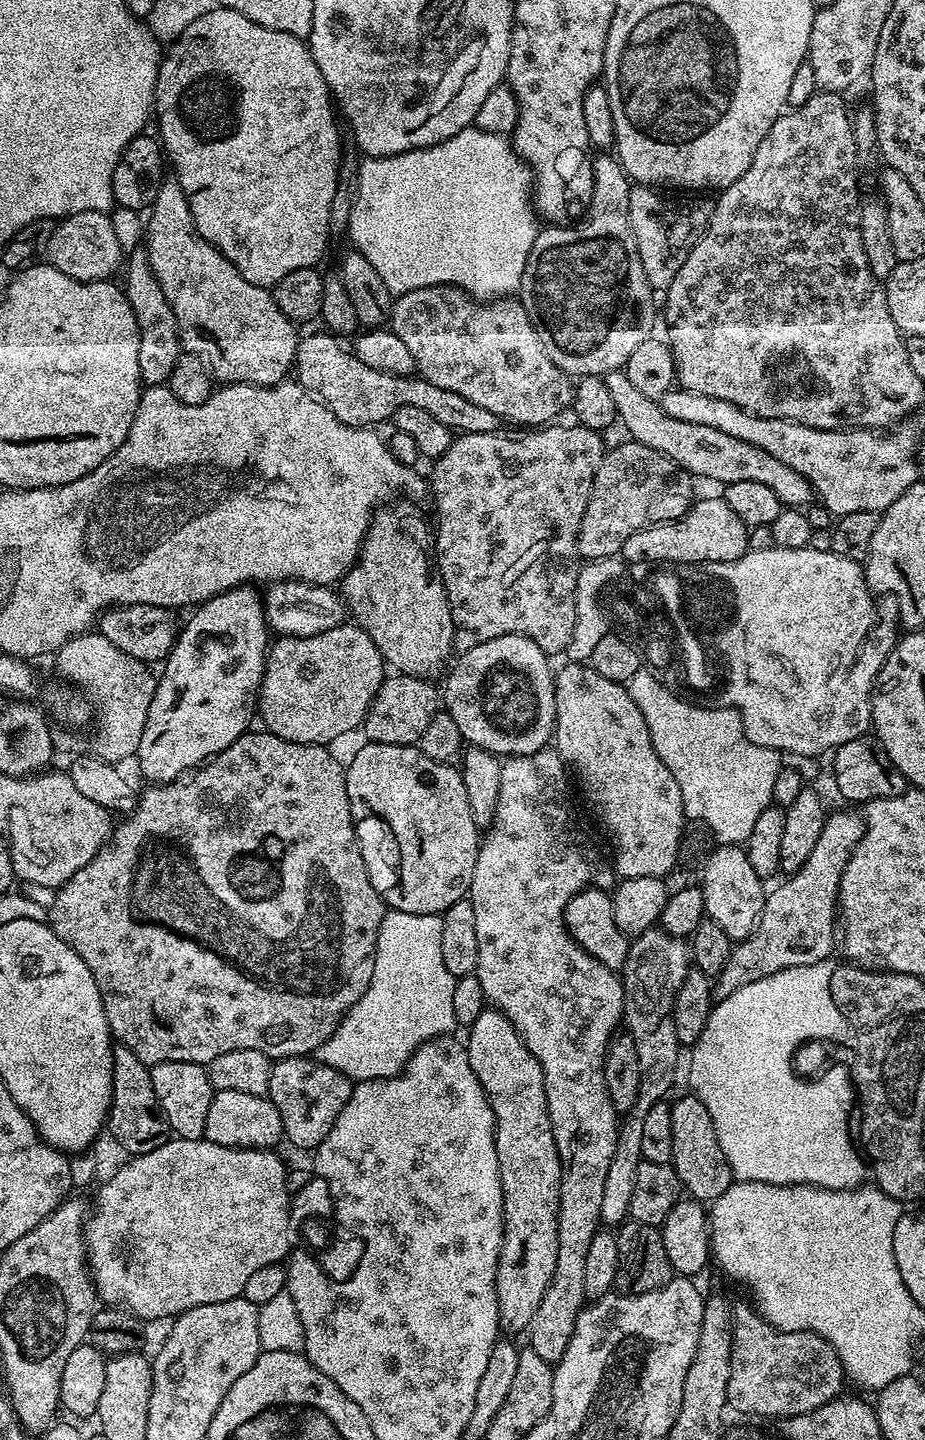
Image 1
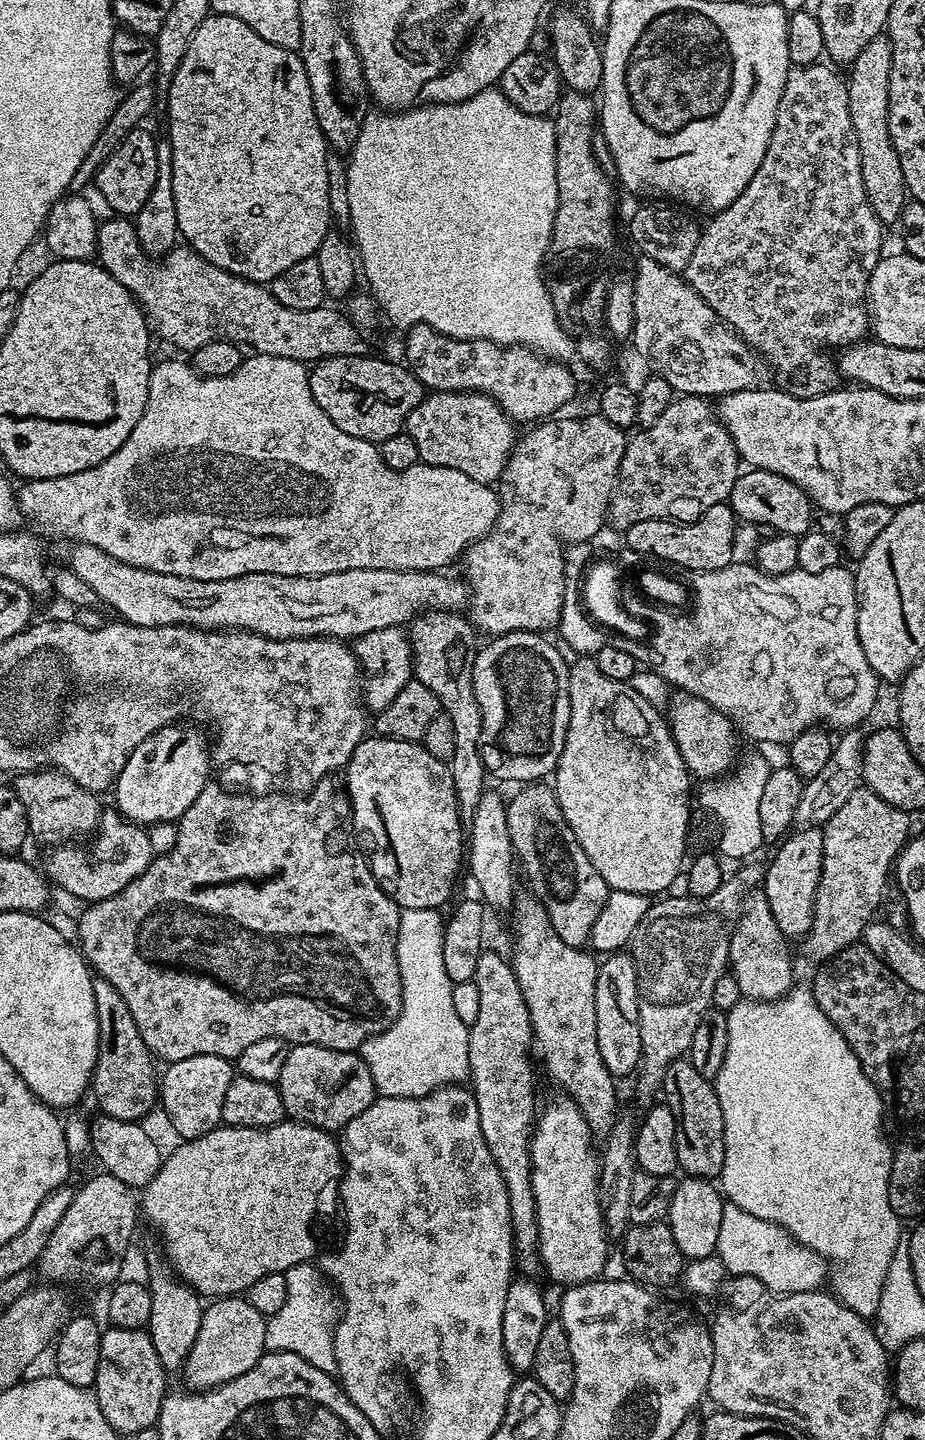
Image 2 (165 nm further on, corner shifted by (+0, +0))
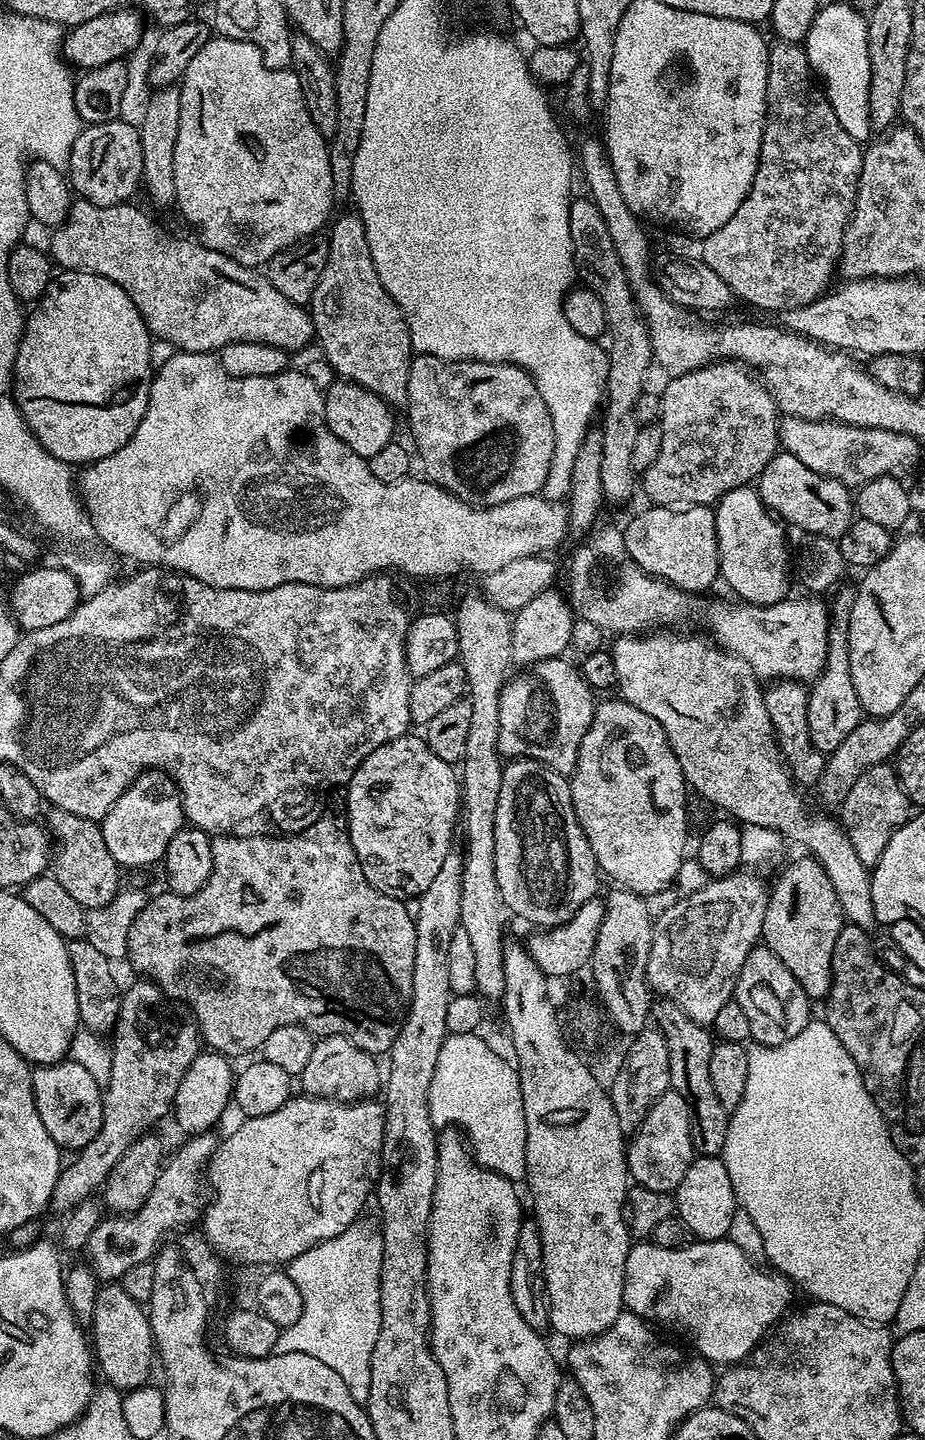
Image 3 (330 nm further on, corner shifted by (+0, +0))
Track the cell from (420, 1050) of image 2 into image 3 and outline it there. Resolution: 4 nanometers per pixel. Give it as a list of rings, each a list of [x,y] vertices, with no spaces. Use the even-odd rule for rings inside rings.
[[[471,1032],[470,1034],[447,1035],[444,1037],[444,1045],[440,1050],[436,1072],[433,1074],[432,1085],[429,1088],[429,1112],[432,1124],[437,1130],[448,1130],[455,1126],[462,1133],[469,1149],[470,1155],[477,1165],[491,1172],[502,1174],[513,1182],[523,1181],[526,1177],[526,1114],[522,1106],[522,1086],[520,1085],[519,1071],[511,1063],[508,1064],[502,1057],[496,1056],[496,1052],[483,1040],[483,1035]]]

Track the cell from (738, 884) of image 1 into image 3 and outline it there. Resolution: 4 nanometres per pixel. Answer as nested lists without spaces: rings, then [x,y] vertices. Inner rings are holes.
[[[757,946],[750,950],[736,979],[734,998],[750,1022],[750,1037],[757,1045],[773,1048],[798,1034],[810,1023],[810,1001],[806,990],[798,986],[798,978],[782,966],[782,958],[768,948]]]

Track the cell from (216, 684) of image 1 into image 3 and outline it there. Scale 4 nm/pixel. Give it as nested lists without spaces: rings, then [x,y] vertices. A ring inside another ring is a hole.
[[[145,770],[122,794],[122,798],[114,802],[114,806],[105,814],[100,829],[102,838],[106,838],[106,850],[110,850],[114,862],[120,865],[121,869],[128,870],[128,868],[148,868],[151,864],[159,865],[166,854],[166,846],[170,846],[170,838],[174,838],[174,834],[178,834],[178,830],[185,827],[185,824],[180,792],[172,777],[159,770]]]

